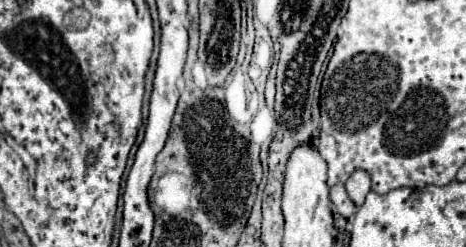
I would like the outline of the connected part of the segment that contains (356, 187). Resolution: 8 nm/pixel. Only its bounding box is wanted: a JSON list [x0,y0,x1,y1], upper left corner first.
[345,171,371,207]

